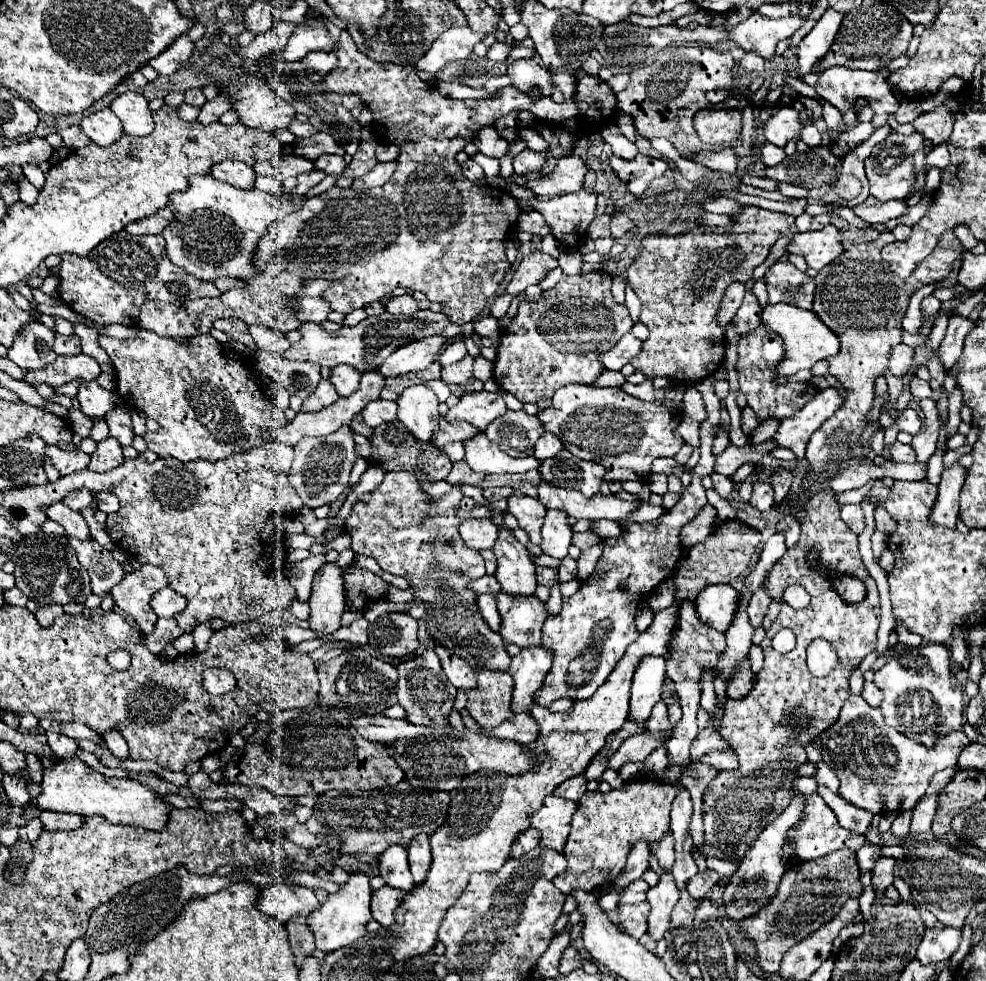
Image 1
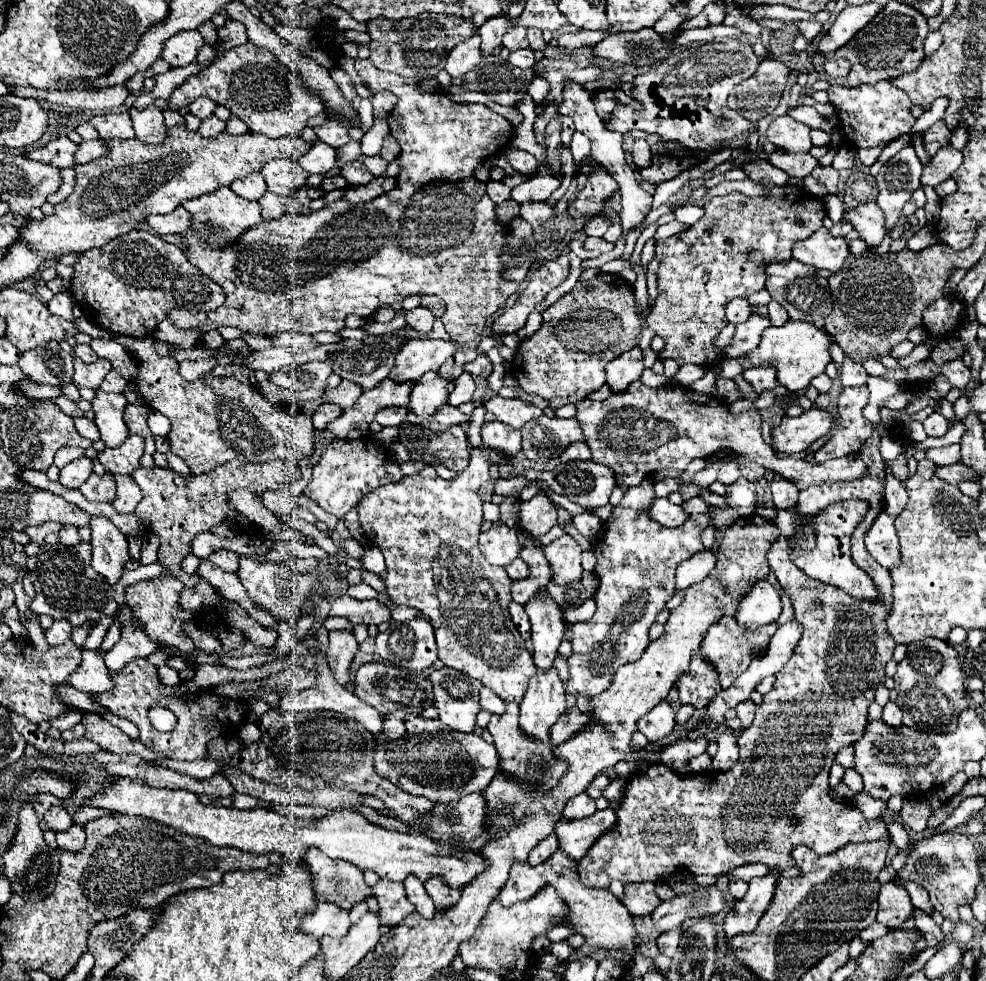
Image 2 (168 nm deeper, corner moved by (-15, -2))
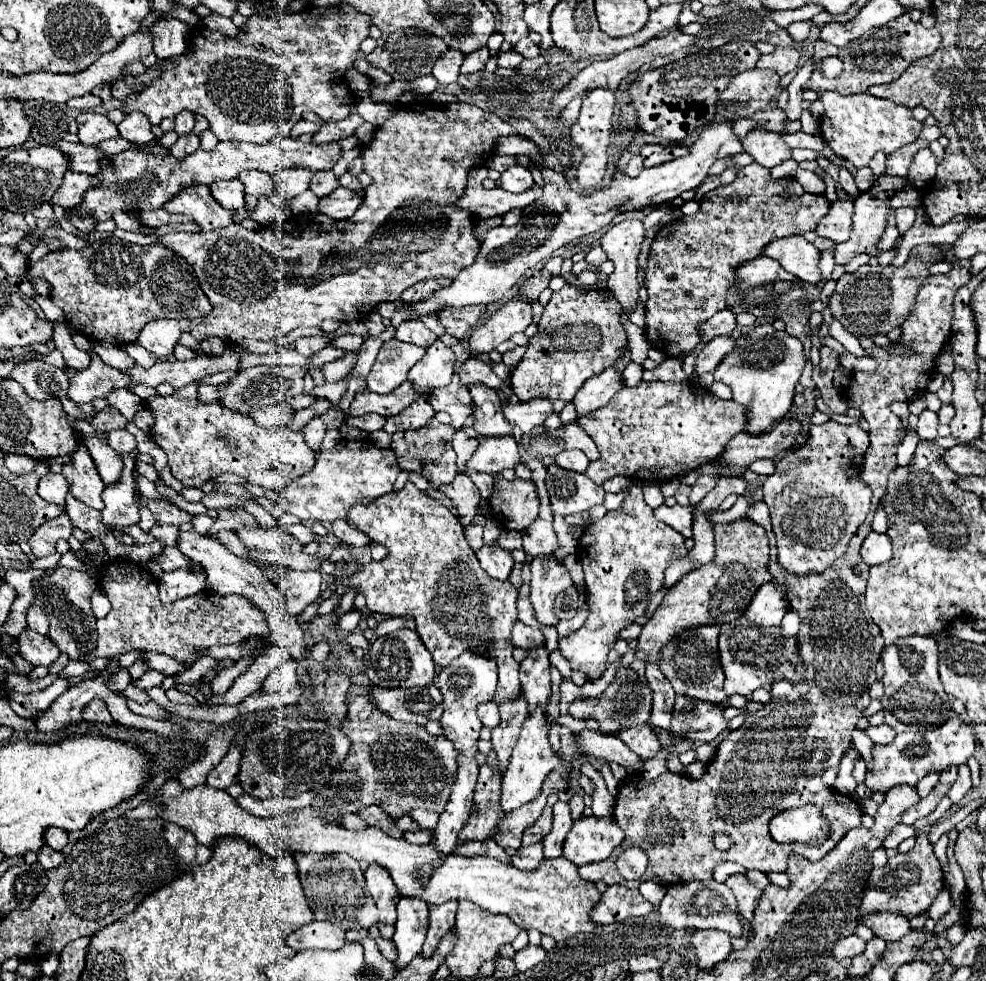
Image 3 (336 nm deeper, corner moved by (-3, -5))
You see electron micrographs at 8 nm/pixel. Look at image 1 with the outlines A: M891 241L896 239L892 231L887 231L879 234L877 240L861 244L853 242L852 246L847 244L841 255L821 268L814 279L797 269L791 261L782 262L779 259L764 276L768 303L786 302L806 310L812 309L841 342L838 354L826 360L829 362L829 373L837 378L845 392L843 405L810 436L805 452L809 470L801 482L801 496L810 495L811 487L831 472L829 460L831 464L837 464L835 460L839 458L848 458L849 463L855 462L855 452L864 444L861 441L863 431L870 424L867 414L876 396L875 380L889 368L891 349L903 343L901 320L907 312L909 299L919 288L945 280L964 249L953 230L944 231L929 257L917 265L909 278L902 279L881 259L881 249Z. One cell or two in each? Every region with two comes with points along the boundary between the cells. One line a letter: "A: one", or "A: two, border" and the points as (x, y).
A: two, border (814, 278), (815, 289), (812, 308)

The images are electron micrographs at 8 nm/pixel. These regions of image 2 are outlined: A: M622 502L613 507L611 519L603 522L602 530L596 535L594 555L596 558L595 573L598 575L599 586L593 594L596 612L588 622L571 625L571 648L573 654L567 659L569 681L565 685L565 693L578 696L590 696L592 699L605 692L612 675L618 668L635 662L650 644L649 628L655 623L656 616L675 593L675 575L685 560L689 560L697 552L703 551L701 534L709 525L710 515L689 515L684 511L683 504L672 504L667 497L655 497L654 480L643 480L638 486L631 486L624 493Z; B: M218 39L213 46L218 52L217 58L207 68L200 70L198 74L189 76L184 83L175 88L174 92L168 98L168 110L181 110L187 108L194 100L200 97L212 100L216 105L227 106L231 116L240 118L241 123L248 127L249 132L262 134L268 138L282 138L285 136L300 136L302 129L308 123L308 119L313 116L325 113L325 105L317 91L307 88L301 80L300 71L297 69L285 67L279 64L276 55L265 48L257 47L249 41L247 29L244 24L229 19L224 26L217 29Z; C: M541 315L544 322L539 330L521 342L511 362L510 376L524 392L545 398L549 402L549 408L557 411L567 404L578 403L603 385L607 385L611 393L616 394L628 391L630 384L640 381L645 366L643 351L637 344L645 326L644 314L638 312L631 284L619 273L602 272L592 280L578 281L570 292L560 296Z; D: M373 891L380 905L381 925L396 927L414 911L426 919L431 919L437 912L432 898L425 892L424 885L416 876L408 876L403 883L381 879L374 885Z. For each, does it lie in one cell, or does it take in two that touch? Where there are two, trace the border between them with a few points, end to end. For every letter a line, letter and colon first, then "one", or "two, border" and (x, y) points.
A: two, border (655, 497), (648, 513), (659, 523), (675, 527), (682, 524), (689, 515)
B: two, border (248, 41), (233, 47), (218, 52)
C: two, border (636, 346), (624, 351), (604, 367), (605, 384)
D: two, border (403, 882), (405, 895), (415, 910)

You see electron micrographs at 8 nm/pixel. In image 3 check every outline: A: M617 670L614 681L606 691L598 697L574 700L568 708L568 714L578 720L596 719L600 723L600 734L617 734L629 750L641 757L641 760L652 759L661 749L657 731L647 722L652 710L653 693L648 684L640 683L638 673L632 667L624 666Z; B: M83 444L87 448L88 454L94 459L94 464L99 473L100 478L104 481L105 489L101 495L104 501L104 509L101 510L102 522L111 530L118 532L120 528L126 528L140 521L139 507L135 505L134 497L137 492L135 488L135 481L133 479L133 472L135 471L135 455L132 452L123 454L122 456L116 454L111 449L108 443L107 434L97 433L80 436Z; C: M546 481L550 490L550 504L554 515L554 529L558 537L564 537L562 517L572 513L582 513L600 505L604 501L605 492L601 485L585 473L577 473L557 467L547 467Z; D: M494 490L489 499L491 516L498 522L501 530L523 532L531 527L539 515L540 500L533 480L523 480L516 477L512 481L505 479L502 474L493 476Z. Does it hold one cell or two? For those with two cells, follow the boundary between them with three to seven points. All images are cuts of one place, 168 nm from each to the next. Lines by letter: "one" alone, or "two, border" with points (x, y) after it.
A: two, border (646, 722), (633, 723), (620, 730), (617, 734)
B: two, border (121, 456), (122, 467), (119, 476), (114, 482), (105, 485)
C: one
D: one

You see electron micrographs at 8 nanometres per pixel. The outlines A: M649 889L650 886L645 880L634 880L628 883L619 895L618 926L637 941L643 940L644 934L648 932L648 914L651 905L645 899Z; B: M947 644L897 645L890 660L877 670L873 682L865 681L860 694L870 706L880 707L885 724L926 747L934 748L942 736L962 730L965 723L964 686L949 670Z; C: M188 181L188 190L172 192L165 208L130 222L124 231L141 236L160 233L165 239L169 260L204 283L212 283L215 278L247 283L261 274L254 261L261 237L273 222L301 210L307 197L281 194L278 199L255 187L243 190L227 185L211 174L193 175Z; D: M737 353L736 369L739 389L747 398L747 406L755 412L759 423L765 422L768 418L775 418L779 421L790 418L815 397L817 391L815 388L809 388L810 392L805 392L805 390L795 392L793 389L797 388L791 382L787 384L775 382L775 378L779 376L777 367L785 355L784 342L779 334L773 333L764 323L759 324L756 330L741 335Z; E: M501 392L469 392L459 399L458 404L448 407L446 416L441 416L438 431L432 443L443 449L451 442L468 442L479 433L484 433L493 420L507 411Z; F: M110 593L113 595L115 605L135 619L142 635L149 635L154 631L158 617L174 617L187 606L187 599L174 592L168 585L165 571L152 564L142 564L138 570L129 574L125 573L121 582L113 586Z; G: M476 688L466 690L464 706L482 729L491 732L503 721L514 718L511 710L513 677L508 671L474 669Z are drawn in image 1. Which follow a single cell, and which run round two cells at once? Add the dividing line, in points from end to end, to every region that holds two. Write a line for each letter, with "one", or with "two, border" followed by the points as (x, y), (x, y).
A: two, border (645, 901), (631, 904), (618, 905)
B: two, border (873, 681), (882, 694), (880, 706)
C: two, border (165, 207), (172, 213), (172, 219), (159, 232)
D: one
E: two, border (443, 417), (449, 421), (467, 421), (480, 432)
F: two, border (167, 585), (165, 584), (161, 587), (149, 601), (150, 608), (158, 616)
G: one

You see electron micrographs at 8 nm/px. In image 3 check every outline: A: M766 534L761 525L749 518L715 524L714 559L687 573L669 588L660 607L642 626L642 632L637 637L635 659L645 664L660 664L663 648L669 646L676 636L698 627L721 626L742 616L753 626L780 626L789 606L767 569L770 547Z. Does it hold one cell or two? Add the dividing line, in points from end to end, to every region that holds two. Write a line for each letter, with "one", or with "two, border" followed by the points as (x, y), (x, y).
A: two, border (771, 581), (764, 582), (755, 591), (744, 608), (743, 615)

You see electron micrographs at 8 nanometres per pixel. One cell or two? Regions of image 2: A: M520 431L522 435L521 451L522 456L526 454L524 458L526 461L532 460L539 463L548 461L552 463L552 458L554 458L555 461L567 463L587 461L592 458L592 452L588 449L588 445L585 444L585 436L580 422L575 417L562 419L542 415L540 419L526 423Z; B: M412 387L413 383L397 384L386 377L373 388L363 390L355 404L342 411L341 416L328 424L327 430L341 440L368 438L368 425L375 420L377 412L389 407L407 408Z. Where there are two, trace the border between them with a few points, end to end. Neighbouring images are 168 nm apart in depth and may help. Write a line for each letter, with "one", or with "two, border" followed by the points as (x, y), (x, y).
A: two, border (584, 442), (570, 443), (560, 453), (558, 460)
B: one

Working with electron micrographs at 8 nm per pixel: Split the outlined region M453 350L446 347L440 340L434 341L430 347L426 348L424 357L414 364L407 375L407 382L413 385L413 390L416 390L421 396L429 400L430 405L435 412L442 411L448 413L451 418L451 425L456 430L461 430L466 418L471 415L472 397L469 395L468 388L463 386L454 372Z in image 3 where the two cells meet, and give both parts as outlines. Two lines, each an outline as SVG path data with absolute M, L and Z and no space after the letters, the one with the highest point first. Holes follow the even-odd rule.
M440 340L426 348L424 357L414 364L407 375L407 382L413 385L421 396L427 398L433 391L447 387L454 373L453 350Z
M453 373L453 377L447 387L441 387L440 390L432 392L427 397L430 405L435 412L442 411L448 413L451 418L451 425L456 430L461 430L466 418L471 415L472 397L469 395L468 388L463 386L458 378L457 373Z

